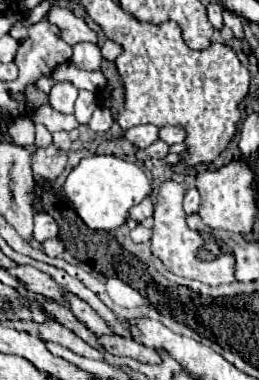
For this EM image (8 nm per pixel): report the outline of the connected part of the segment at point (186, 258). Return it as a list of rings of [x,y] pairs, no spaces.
[[[164,181],[162,189],[158,193],[158,205],[154,207],[154,227],[152,227],[152,253],[164,263],[164,267],[186,279],[198,279],[206,285],[222,285],[234,281],[234,257],[232,255],[220,255],[214,261],[200,261],[196,257],[198,243],[202,243],[202,235],[198,231],[188,229],[186,225],[186,213],[182,209],[182,197],[184,187],[180,187],[174,181]]]

